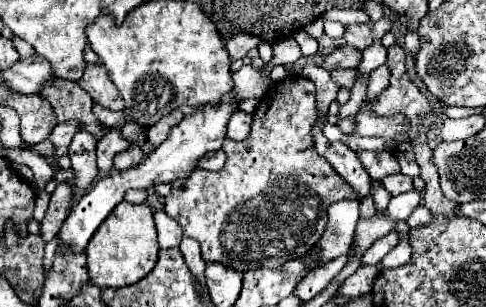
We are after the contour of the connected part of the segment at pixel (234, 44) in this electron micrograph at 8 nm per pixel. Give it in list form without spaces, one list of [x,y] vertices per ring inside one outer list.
[[[236,34],[226,42],[226,50],[230,52],[232,60],[238,60],[238,58],[246,58],[248,50],[256,48],[258,44],[260,44],[260,38],[256,38],[254,34]]]

